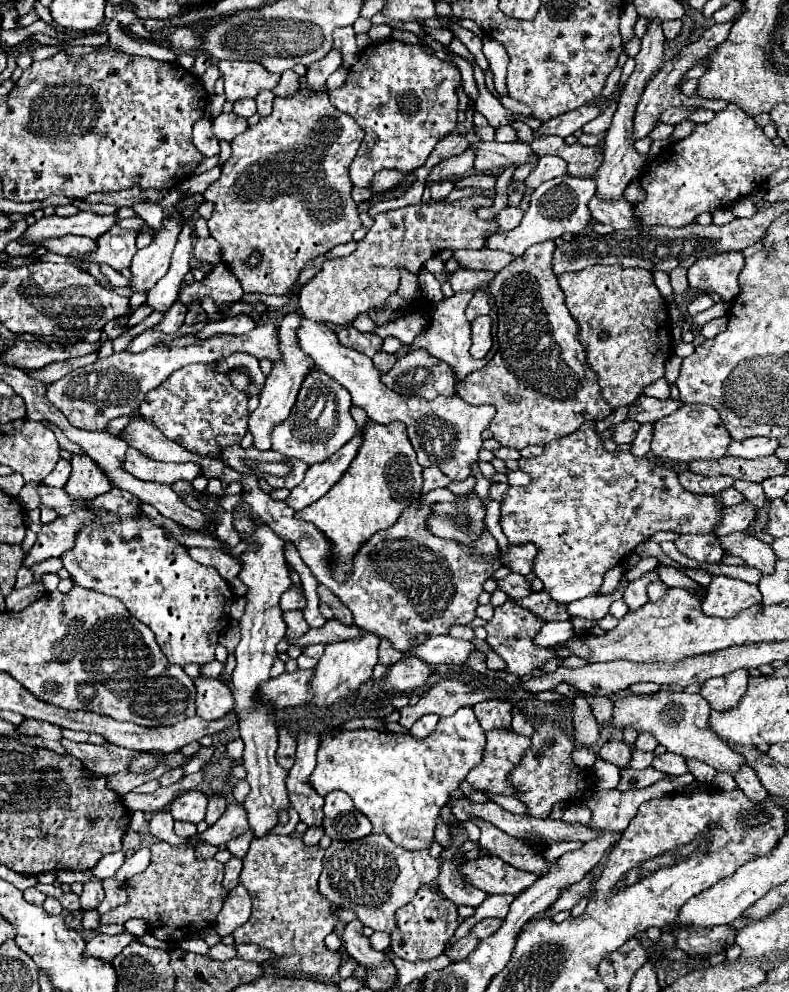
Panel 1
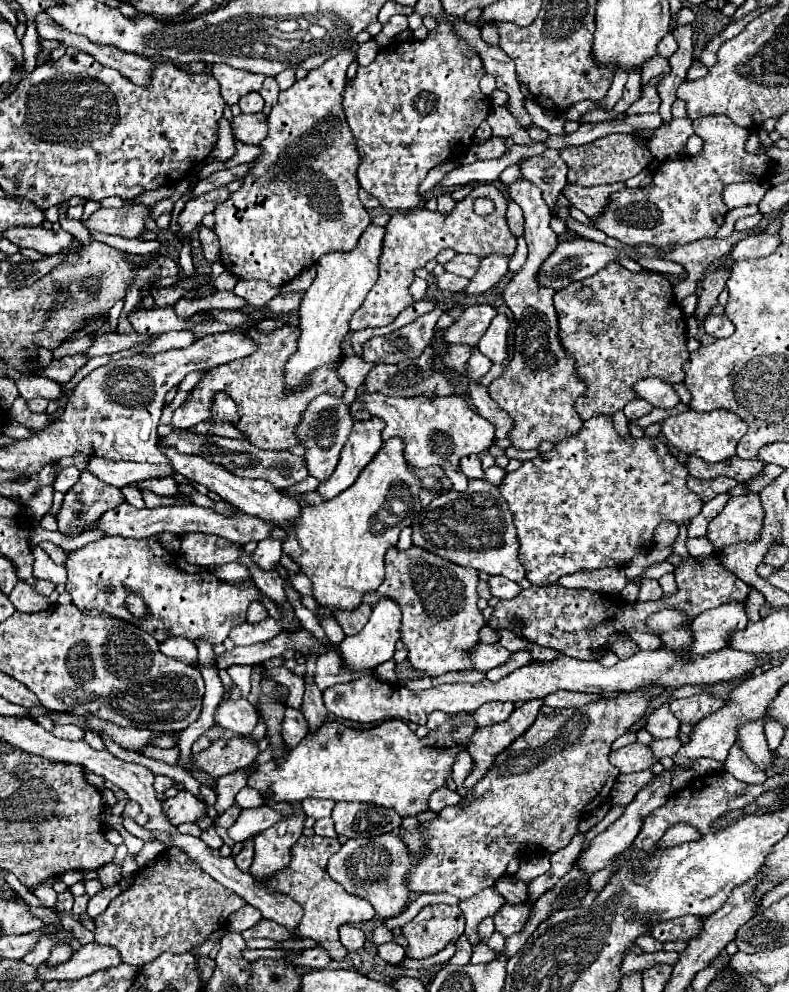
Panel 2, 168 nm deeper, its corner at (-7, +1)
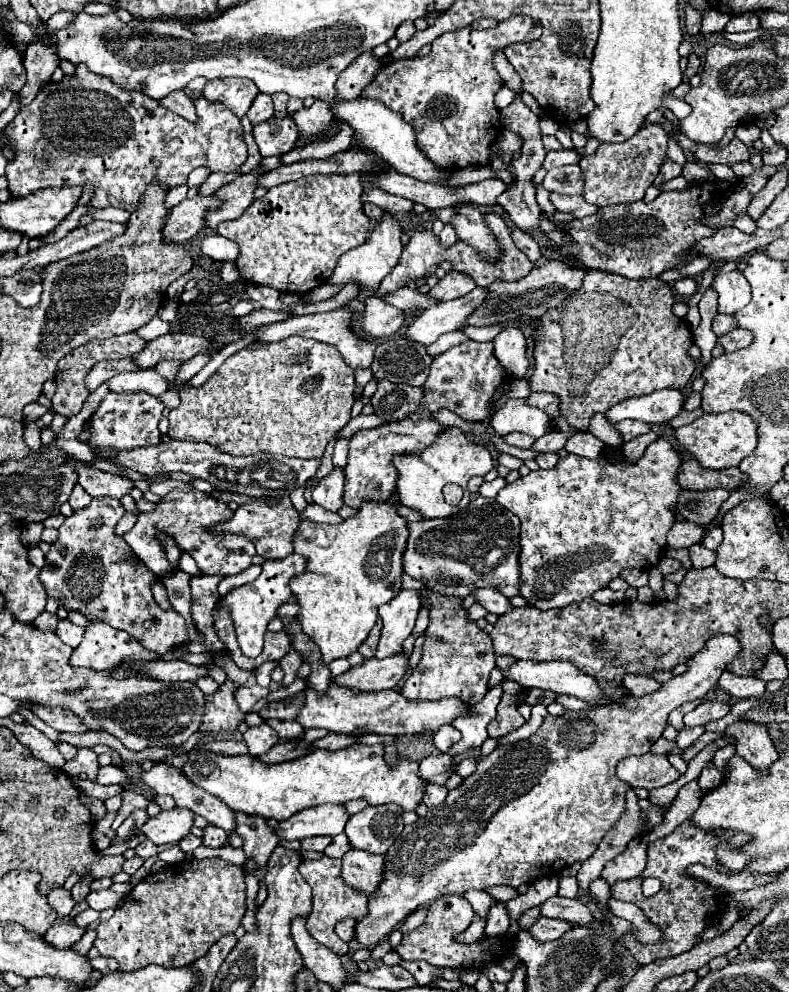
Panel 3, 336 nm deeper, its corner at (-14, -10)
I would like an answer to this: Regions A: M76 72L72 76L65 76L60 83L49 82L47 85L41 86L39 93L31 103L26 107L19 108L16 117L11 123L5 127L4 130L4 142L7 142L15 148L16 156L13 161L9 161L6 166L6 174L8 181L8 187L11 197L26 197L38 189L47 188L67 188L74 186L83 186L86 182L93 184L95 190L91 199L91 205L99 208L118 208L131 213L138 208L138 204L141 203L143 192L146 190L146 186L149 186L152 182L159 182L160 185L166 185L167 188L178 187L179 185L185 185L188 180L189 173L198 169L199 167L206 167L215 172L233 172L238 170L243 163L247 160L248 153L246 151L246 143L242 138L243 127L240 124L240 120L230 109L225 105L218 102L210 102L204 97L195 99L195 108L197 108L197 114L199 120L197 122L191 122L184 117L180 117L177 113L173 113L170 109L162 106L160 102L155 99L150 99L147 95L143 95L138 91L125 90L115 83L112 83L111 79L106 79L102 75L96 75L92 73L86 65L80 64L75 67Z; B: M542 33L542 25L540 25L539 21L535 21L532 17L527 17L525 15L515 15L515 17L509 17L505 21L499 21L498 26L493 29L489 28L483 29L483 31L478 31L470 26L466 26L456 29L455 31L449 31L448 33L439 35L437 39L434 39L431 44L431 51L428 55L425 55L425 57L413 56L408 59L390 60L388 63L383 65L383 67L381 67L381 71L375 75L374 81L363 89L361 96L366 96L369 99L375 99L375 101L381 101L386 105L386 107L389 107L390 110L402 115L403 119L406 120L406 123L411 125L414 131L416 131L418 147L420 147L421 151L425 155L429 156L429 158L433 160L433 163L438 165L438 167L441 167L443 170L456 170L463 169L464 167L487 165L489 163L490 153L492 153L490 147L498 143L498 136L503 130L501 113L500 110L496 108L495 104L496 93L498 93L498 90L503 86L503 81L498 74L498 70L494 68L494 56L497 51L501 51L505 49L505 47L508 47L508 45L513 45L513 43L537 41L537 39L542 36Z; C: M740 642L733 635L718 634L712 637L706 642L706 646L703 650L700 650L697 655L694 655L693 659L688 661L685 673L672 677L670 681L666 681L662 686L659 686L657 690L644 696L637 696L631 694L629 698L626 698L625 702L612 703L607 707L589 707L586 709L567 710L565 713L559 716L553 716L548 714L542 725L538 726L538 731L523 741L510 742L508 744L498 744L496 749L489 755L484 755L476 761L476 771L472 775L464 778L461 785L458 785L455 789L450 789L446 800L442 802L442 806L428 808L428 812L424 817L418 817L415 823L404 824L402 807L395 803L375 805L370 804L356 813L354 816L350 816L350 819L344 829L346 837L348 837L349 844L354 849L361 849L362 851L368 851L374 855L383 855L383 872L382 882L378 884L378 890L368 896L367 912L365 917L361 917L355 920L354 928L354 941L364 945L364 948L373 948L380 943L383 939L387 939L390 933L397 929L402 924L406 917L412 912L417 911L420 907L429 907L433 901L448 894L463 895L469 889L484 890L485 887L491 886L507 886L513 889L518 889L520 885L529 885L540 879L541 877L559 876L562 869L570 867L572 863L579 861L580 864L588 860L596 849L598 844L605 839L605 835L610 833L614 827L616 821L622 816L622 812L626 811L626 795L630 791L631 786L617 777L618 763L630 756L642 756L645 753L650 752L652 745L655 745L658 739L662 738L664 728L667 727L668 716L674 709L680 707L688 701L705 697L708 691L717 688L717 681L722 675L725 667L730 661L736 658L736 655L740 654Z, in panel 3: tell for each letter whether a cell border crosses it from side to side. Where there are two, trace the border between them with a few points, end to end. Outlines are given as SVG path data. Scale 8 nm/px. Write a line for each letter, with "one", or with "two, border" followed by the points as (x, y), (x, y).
A: one
B: one
C: two, border (405, 824), (394, 840), (384, 855)

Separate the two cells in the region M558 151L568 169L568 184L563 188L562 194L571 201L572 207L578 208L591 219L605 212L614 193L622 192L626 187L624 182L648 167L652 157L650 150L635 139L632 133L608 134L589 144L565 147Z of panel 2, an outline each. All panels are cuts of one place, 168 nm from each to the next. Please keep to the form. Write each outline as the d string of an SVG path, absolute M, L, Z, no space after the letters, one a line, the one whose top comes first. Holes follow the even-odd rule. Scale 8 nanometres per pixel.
M614 133L597 138L589 144L578 147L565 147L559 151L560 157L567 164L567 181L583 187L592 187L613 183L624 183L644 168L648 167L652 153L642 145L632 133Z
M613 183L592 187L583 187L577 184L566 184L562 194L571 201L572 207L584 212L588 218L595 219L606 210L612 201L614 193L622 192L625 183Z

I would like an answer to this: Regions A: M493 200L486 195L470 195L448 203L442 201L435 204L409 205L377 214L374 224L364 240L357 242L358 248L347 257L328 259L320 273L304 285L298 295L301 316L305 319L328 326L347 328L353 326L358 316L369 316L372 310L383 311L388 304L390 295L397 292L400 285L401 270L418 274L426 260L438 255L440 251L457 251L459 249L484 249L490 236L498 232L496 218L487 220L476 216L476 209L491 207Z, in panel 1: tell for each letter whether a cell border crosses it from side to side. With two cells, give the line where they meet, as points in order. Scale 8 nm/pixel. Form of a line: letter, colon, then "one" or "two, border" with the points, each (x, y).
A: one

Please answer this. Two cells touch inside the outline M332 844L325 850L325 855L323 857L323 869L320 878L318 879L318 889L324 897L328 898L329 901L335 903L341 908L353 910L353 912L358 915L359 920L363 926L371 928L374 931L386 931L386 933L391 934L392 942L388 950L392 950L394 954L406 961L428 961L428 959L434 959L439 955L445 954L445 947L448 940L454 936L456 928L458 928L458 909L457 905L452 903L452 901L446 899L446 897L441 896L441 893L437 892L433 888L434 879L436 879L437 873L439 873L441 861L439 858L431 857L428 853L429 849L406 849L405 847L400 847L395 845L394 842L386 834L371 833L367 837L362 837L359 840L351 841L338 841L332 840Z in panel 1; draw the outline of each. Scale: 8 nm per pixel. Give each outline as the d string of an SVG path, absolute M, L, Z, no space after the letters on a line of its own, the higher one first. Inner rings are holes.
M371 833L359 840L338 841L332 840L332 844L325 850L323 857L323 869L318 879L318 889L324 897L341 908L353 910L358 915L363 926L374 931L386 931L391 934L396 927L395 913L398 908L410 903L420 887L433 886L434 879L439 873L441 861L431 857L429 849L406 849L395 845L386 834Z
M431 886L420 887L414 899L396 911L396 927L391 933L392 942L388 950L409 962L437 958L445 954L448 940L458 928L458 916L456 904L441 896L441 893Z

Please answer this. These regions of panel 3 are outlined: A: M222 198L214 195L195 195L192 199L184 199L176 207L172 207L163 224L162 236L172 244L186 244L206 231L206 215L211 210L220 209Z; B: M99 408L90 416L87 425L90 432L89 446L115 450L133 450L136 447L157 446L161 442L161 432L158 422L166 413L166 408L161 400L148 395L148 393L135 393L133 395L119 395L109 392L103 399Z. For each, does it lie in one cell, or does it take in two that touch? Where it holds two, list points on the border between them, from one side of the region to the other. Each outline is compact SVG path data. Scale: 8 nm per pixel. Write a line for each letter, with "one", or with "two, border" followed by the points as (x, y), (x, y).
A: one
B: one

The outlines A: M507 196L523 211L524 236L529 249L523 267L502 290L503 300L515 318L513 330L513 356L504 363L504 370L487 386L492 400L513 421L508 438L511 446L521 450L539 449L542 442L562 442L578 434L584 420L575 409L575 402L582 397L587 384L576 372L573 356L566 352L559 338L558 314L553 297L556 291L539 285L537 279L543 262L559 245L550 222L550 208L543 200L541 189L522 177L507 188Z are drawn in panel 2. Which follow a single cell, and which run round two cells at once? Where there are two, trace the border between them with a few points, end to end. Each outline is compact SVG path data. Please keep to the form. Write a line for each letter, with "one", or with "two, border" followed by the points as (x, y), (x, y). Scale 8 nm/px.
A: one

